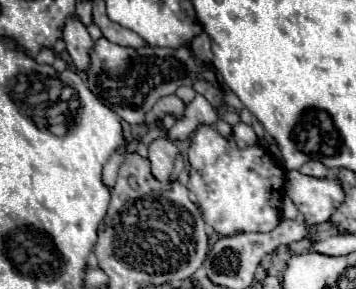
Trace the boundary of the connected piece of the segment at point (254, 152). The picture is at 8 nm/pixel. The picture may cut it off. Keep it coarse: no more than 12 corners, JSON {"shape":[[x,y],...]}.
{"shape":[[211,126],[189,146],[189,182],[221,236],[271,232],[285,172],[263,146]]}

